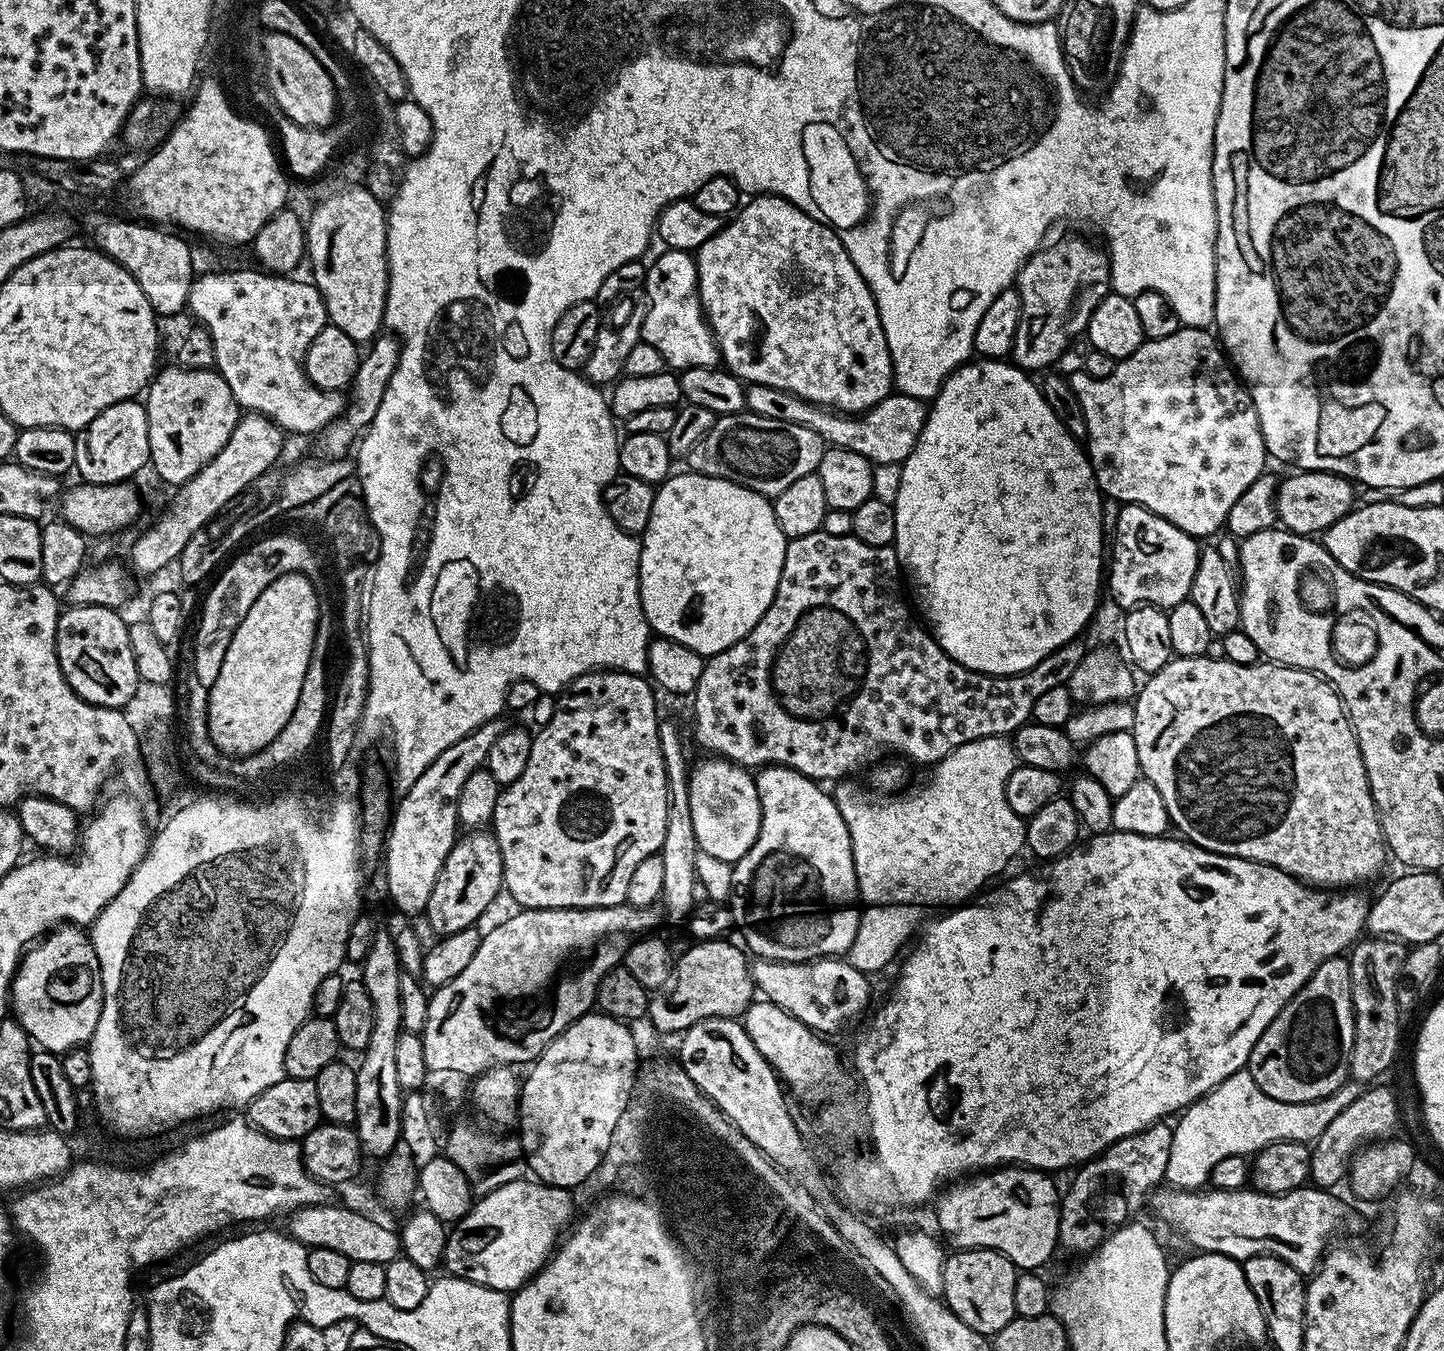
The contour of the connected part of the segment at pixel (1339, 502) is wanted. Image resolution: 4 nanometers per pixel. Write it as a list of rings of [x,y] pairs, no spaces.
[[[1296,470],[1293,473],[1293,476],[1281,479],[1276,486],[1276,518],[1287,531],[1311,537],[1323,534],[1327,528],[1334,526],[1334,522],[1352,511],[1357,503],[1357,485],[1347,476],[1307,470]]]

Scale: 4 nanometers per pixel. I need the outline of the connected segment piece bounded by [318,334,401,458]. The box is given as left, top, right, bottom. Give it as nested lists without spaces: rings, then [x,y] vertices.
[[[380,334],[371,341],[370,347],[361,355],[360,365],[350,385],[350,407],[338,417],[327,424],[320,433],[320,448],[325,457],[344,458],[353,451],[354,445],[359,441],[362,433],[372,424],[374,414],[378,414],[378,406],[382,402],[382,394],[386,394],[386,386],[398,366],[400,357],[400,341],[395,335]]]

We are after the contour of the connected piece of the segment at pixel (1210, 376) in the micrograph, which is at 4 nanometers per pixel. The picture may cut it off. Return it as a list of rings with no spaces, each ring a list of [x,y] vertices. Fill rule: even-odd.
[[[1181,326],[1177,332],[1166,338],[1145,339],[1144,344],[1138,346],[1138,350],[1134,350],[1134,354],[1119,361],[1114,374],[1109,374],[1106,378],[1094,378],[1083,370],[1076,370],[1073,376],[1067,377],[1068,384],[1074,390],[1078,402],[1082,406],[1082,414],[1088,427],[1086,451],[1092,462],[1096,484],[1101,493],[1107,499],[1119,500],[1121,505],[1137,504],[1142,506],[1146,510],[1166,518],[1166,522],[1178,526],[1178,530],[1197,538],[1212,536],[1219,528],[1221,531],[1228,523],[1228,515],[1234,502],[1238,502],[1238,497],[1266,472],[1266,468],[1264,468],[1264,460],[1266,461],[1264,435],[1262,434],[1262,426],[1258,422],[1258,410],[1252,401],[1252,393],[1242,383],[1236,369],[1232,367],[1221,341],[1213,333],[1212,337],[1210,333],[1208,328]]]

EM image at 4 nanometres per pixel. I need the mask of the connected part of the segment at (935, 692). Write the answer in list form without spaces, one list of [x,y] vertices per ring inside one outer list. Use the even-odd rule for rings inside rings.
[[[821,530],[821,531],[819,531],[819,532],[815,532],[815,533],[814,533],[814,534],[806,534],[806,535],[805,535],[805,536],[803,536],[803,537],[802,537],[802,538],[794,538],[794,539],[793,539],[793,540],[788,540],[788,545],[787,545],[787,546],[786,546],[786,558],[785,558],[785,559],[784,559],[784,565],[783,565],[783,566],[782,566],[782,574],[781,574],[781,575],[780,575],[780,577],[779,577],[779,578],[778,578],[778,590],[777,590],[777,591],[776,591],[776,593],[775,593],[775,594],[774,594],[774,602],[770,602],[770,606],[769,606],[769,607],[768,607],[768,609],[767,609],[767,610],[766,610],[766,614],[762,614],[762,618],[761,618],[761,619],[760,619],[760,620],[759,620],[759,622],[758,622],[758,623],[756,623],[756,625],[755,625],[755,626],[754,626],[754,630],[750,630],[750,634],[746,634],[746,635],[745,635],[745,636],[743,636],[743,638],[741,638],[741,640],[739,640],[739,641],[738,641],[738,642],[734,642],[734,646],[730,646],[730,647],[729,647],[729,648],[727,648],[727,649],[726,649],[726,650],[722,650],[722,651],[721,651],[721,652],[719,652],[719,653],[718,653],[718,654],[714,654],[714,655],[713,655],[713,656],[710,656],[710,657],[707,657],[707,659],[705,659],[705,661],[704,661],[704,669],[703,669],[703,670],[702,670],[702,678],[698,678],[698,686],[697,686],[697,687],[696,687],[696,690],[695,690],[695,693],[694,693],[694,695],[693,695],[693,696],[692,696],[692,697],[691,697],[691,700],[692,700],[692,699],[693,699],[693,700],[692,700],[692,712],[693,712],[693,714],[694,714],[694,715],[696,715],[696,740],[697,740],[697,742],[698,742],[698,743],[700,743],[700,744],[701,744],[701,746],[702,746],[702,747],[704,747],[704,748],[709,748],[709,750],[710,750],[710,751],[712,751],[712,752],[709,752],[709,753],[712,753],[712,754],[715,754],[715,755],[716,755],[716,756],[717,756],[717,757],[720,757],[720,758],[723,758],[723,759],[726,759],[726,760],[731,760],[731,761],[732,761],[732,763],[734,763],[734,764],[739,764],[739,765],[740,765],[740,767],[742,767],[742,768],[747,768],[747,769],[749,769],[749,770],[759,770],[759,769],[761,769],[761,768],[763,768],[763,767],[765,767],[765,766],[767,766],[767,765],[770,765],[770,764],[785,764],[785,765],[786,765],[786,767],[788,767],[788,768],[793,768],[793,769],[794,769],[794,770],[798,770],[798,774],[802,774],[802,775],[803,775],[803,776],[809,776],[809,778],[811,778],[811,780],[814,780],[814,781],[817,781],[817,782],[825,782],[825,781],[824,781],[824,780],[832,780],[832,781],[831,781],[831,782],[840,782],[840,781],[843,781],[843,780],[844,780],[844,779],[845,779],[845,778],[848,778],[848,777],[851,777],[851,776],[848,776],[848,775],[850,775],[850,774],[851,774],[851,772],[856,772],[856,771],[858,771],[858,770],[859,770],[859,768],[860,768],[860,767],[862,767],[862,766],[863,766],[863,764],[864,764],[864,763],[866,763],[866,762],[867,762],[867,760],[868,760],[868,759],[870,759],[870,758],[871,758],[871,756],[876,756],[876,755],[878,755],[878,754],[879,754],[879,752],[901,752],[901,754],[902,754],[902,755],[904,755],[904,756],[909,756],[909,758],[910,758],[910,759],[912,759],[912,760],[917,760],[917,762],[918,762],[918,763],[920,763],[920,764],[928,764],[928,765],[927,765],[927,766],[935,766],[935,765],[937,765],[937,764],[939,764],[939,763],[940,763],[940,761],[942,761],[942,760],[944,760],[944,759],[945,759],[945,758],[946,758],[946,754],[950,754],[950,753],[951,753],[951,752],[953,752],[953,751],[954,751],[954,750],[958,750],[958,746],[962,746],[962,745],[963,745],[963,744],[965,744],[965,743],[966,743],[966,742],[974,742],[974,741],[975,741],[975,740],[977,740],[977,739],[978,739],[978,738],[990,738],[990,737],[991,737],[991,736],[1008,736],[1008,735],[1009,735],[1009,734],[1014,734],[1014,733],[1015,733],[1015,732],[1016,732],[1016,731],[1017,731],[1017,730],[1018,730],[1018,729],[1019,729],[1019,728],[1021,728],[1021,727],[1022,727],[1022,725],[1023,725],[1023,724],[1027,724],[1027,723],[1029,723],[1029,721],[1031,721],[1031,720],[1032,720],[1032,711],[1033,711],[1033,710],[1034,710],[1034,702],[1038,702],[1038,698],[1039,698],[1039,697],[1040,697],[1040,696],[1041,696],[1041,695],[1042,695],[1042,693],[1043,693],[1043,692],[1045,692],[1045,691],[1046,691],[1046,690],[1054,690],[1054,686],[1065,686],[1065,685],[1067,685],[1067,683],[1068,683],[1068,680],[1069,680],[1069,679],[1070,679],[1070,677],[1071,677],[1071,676],[1072,676],[1072,675],[1073,675],[1073,674],[1074,674],[1074,669],[1076,669],[1076,667],[1077,667],[1077,666],[1078,666],[1078,662],[1082,662],[1082,658],[1083,658],[1083,657],[1084,657],[1084,654],[1085,654],[1085,651],[1086,651],[1086,648],[1085,648],[1085,645],[1084,645],[1084,646],[1082,646],[1082,645],[1080,645],[1080,643],[1081,643],[1081,641],[1080,641],[1080,640],[1079,640],[1079,639],[1074,639],[1074,640],[1071,640],[1071,642],[1069,642],[1069,643],[1068,643],[1068,644],[1064,644],[1064,645],[1062,645],[1062,646],[1061,646],[1061,647],[1060,647],[1060,648],[1059,648],[1059,649],[1058,649],[1058,650],[1054,650],[1054,651],[1053,651],[1053,652],[1051,652],[1051,653],[1050,653],[1050,654],[1046,654],[1046,658],[1042,658],[1042,662],[1038,662],[1038,663],[1037,663],[1037,664],[1036,664],[1036,665],[1035,665],[1035,666],[1033,666],[1033,668],[1031,668],[1031,669],[1030,669],[1030,670],[1026,670],[1026,671],[1025,671],[1025,672],[1015,672],[1015,674],[1014,674],[1014,675],[1012,675],[1012,676],[990,676],[990,675],[988,675],[988,673],[986,673],[986,672],[976,672],[976,671],[974,671],[974,669],[972,669],[972,668],[967,668],[967,667],[966,667],[966,666],[962,666],[962,665],[961,665],[961,664],[959,664],[959,663],[958,663],[958,661],[957,661],[957,660],[952,660],[952,659],[951,659],[951,658],[950,658],[950,657],[948,657],[948,656],[947,656],[947,655],[946,655],[946,653],[944,653],[944,651],[943,651],[943,650],[942,650],[942,646],[941,646],[941,645],[940,645],[940,644],[939,644],[939,642],[938,642],[938,641],[937,641],[937,640],[936,640],[936,639],[934,639],[934,638],[933,638],[933,637],[932,637],[932,634],[931,634],[931,631],[929,631],[929,629],[928,629],[928,628],[927,628],[927,627],[925,627],[925,625],[924,625],[924,624],[923,624],[923,623],[921,623],[921,621],[920,621],[920,620],[919,620],[919,619],[917,619],[917,617],[916,617],[916,616],[915,616],[915,615],[914,615],[914,612],[913,612],[913,616],[914,616],[914,617],[912,617],[912,612],[911,612],[911,610],[910,610],[910,609],[908,609],[908,604],[907,604],[907,602],[906,602],[906,601],[904,601],[904,592],[903,592],[903,590],[902,590],[902,589],[900,589],[900,580],[901,580],[901,584],[902,584],[902,569],[901,569],[901,566],[900,566],[900,559],[898,559],[898,557],[896,557],[896,550],[895,550],[895,547],[892,547],[892,546],[889,546],[889,547],[887,547],[887,548],[883,548],[883,547],[882,547],[882,546],[866,546],[866,542],[862,542],[862,541],[861,541],[861,540],[860,540],[860,539],[858,539],[858,537],[856,537],[856,536],[854,536],[854,535],[851,535],[851,536],[839,536],[839,535],[838,535],[838,534],[826,534],[826,533],[825,533],[825,532],[824,532],[824,531],[822,531],[822,530]]]

